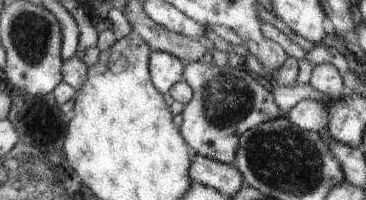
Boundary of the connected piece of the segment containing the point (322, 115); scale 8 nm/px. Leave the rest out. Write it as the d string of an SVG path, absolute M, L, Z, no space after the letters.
M318 100L299 101L289 112L284 114L292 125L305 132L319 133L327 127L329 112L327 105Z

